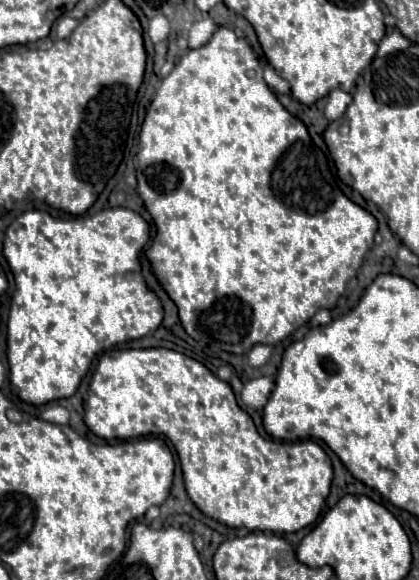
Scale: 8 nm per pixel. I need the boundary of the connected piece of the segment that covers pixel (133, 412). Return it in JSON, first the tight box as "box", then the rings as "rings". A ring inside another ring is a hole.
{"box":[83,349,333,533],"rings":[[[125,349],[105,351],[89,383],[89,399],[83,415],[87,427],[101,439],[131,439],[143,435],[165,435],[181,459],[189,499],[207,517],[249,531],[295,533],[309,527],[329,495],[333,469],[331,459],[315,441],[297,441],[287,449],[285,441],[265,441],[251,417],[239,409],[231,387],[217,379],[205,365],[169,349]]]}

